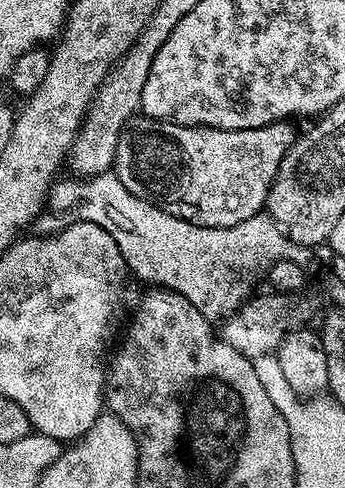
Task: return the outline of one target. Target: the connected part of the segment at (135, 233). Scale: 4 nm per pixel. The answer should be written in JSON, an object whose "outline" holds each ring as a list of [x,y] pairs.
{"outline":[[[114,172],[106,174],[95,174],[91,178],[80,179],[79,184],[79,214],[78,221],[88,222],[89,224],[97,224],[101,228],[105,228],[105,232],[109,232],[109,236],[113,236],[113,240],[117,240],[117,248],[121,248],[121,256],[125,260],[128,271],[132,275],[135,274],[143,282],[151,282],[152,287],[166,288],[168,290],[176,290],[185,300],[189,300],[189,304],[193,304],[193,308],[204,312],[212,312],[211,310],[232,310],[238,311],[243,305],[245,299],[252,293],[251,290],[251,269],[262,260],[263,254],[267,254],[270,250],[279,250],[275,252],[287,252],[287,249],[292,249],[293,243],[282,230],[276,226],[271,215],[266,212],[254,214],[249,220],[245,220],[241,224],[233,224],[229,228],[205,228],[198,226],[192,222],[181,220],[177,216],[173,216],[169,212],[165,212],[161,208],[157,208],[153,202],[147,201],[146,198],[138,198],[133,196],[133,192],[129,192],[129,188],[125,188],[125,184],[119,182],[119,177]]]}

